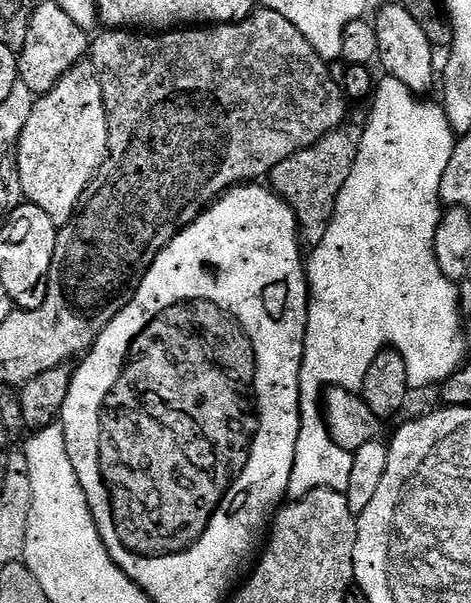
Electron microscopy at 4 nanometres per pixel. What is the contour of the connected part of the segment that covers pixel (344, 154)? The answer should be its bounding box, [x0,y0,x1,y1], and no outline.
[267,124,362,248]

